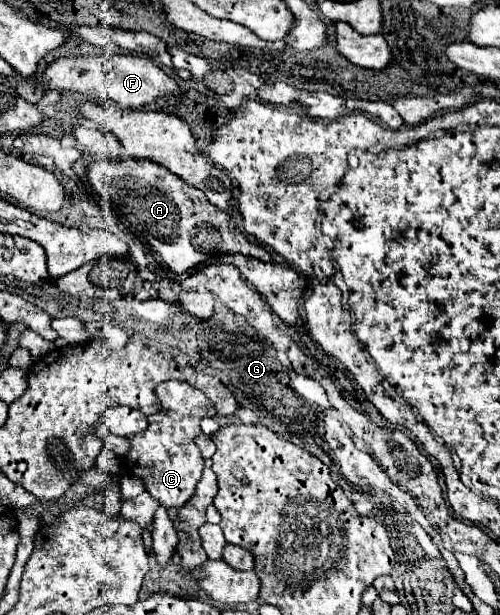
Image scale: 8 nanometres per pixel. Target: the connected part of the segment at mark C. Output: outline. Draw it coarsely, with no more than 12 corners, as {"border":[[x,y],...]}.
{"border":[[179,380],[157,386],[165,412],[131,436],[129,474],[165,508],[201,480],[209,398]]}

